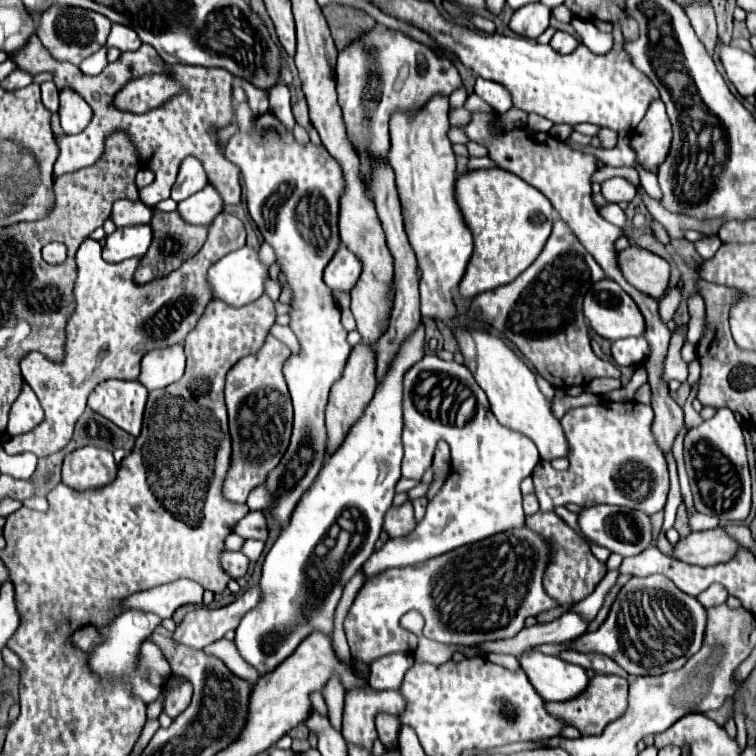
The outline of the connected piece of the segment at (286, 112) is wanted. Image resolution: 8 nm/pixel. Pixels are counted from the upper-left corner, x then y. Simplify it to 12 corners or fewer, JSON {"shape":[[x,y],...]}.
{"shape":[[278,82],[269,93],[269,110],[294,127],[291,95]]}

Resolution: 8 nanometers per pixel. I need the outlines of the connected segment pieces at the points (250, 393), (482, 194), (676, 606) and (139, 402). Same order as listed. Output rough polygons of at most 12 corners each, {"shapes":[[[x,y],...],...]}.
{"shapes":[[[268,335],[226,375],[222,497],[246,503],[286,453],[290,349]],[[504,169],[458,177],[474,235],[462,297],[516,279],[544,249],[550,201]],[[632,577],[576,651],[662,675],[702,647],[706,609]],[[138,381],[96,385],[88,407],[138,437],[148,391]]]}

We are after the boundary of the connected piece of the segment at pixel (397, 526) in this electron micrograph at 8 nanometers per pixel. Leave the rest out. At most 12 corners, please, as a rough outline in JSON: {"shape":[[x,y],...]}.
{"shape":[[412,503],[390,507],[384,531],[390,539],[404,537],[416,527]]}

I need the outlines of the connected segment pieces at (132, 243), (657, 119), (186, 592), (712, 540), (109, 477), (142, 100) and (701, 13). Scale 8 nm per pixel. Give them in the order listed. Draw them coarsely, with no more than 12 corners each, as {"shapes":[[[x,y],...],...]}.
{"shapes":[[[150,225],[116,229],[102,257],[120,263],[142,257],[152,239]],[[662,101],[630,135],[636,163],[658,173],[672,143]],[[178,579],[134,593],[122,611],[168,619],[182,605],[202,603],[196,581]],[[722,527],[680,537],[672,557],[708,567],[732,559]],[[82,447],[64,457],[62,483],[92,491],[116,479],[110,451]],[[172,75],[130,79],[112,105],[142,115],[178,95]],[[710,3],[684,7],[698,39],[708,51],[716,43],[716,19]]]}

